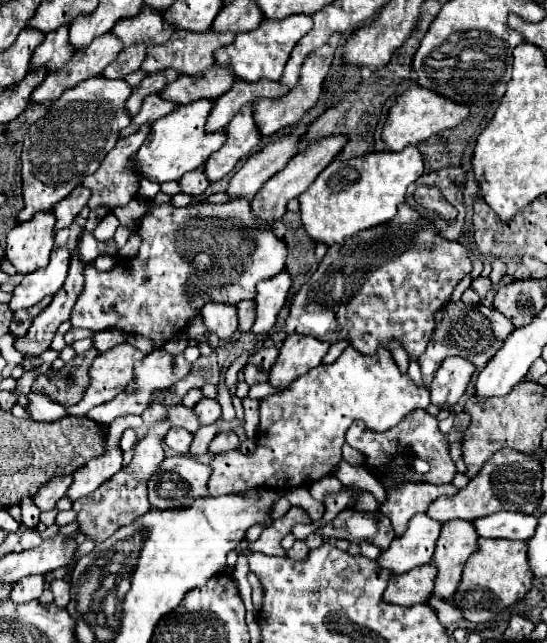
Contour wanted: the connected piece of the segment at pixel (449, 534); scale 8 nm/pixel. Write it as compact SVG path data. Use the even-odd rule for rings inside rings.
M447 521L441 529L437 549L433 555L433 565L439 569L435 579L433 595L439 599L451 599L459 587L459 579L465 561L475 553L479 533L473 521Z

